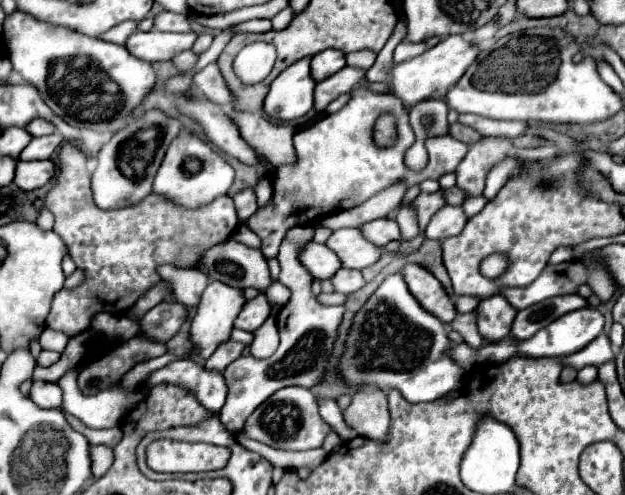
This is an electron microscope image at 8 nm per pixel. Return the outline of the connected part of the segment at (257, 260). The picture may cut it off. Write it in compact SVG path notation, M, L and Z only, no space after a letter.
M233 238L201 252L197 264L191 268L201 266L209 268L211 280L219 280L235 288L257 288L265 292L265 288L273 282L261 250L253 250Z

